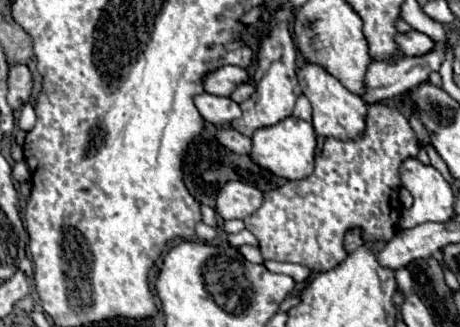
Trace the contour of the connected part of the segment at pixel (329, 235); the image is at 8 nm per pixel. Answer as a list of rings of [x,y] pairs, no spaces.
[[[383,101],[369,105],[367,129],[359,141],[339,141],[329,137],[323,145],[323,153],[315,159],[313,175],[301,181],[285,183],[275,191],[267,191],[263,205],[251,217],[245,219],[245,227],[259,239],[263,259],[299,263],[315,273],[323,273],[345,261],[345,233],[351,229],[359,229],[367,243],[391,241],[397,233],[401,213],[399,165],[407,157],[417,157],[417,151],[419,143],[409,121],[393,105],[387,105]]]

